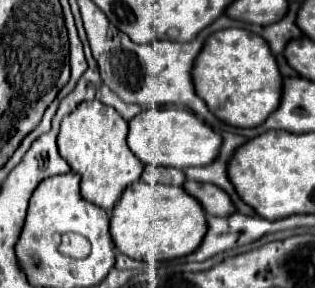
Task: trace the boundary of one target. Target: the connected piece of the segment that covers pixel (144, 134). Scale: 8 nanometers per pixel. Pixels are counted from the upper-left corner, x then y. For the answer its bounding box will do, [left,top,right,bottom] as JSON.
[126,107,222,169]

